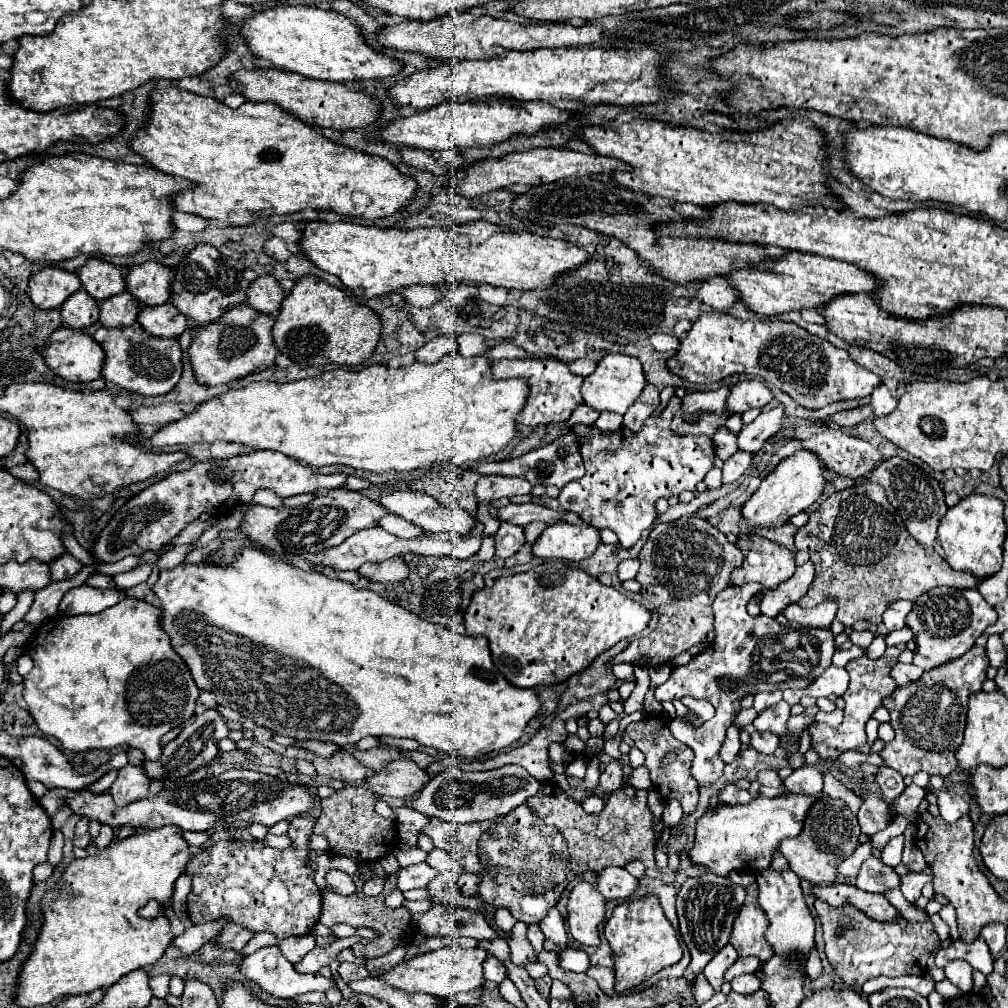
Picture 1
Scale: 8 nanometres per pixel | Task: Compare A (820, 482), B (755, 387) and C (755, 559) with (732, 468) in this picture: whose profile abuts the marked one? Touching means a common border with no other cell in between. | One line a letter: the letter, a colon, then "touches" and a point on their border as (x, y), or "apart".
A: apart
B: apart
C: apart

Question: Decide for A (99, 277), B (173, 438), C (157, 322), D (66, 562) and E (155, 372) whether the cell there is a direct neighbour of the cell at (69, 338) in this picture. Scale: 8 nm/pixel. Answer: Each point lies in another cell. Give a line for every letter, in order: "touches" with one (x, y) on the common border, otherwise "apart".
A: apart
B: apart
C: apart
D: apart
E: touches (103, 352)

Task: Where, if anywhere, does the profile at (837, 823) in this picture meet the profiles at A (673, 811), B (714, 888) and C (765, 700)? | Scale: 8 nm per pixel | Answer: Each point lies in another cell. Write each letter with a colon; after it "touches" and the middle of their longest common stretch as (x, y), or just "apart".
A: apart
B: apart
C: apart

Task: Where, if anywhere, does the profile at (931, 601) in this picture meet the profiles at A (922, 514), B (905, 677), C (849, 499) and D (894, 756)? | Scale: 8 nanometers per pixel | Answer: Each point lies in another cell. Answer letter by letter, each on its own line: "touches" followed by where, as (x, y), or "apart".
A: apart
B: touches (918, 666)
C: touches (945, 586)
D: touches (950, 660)

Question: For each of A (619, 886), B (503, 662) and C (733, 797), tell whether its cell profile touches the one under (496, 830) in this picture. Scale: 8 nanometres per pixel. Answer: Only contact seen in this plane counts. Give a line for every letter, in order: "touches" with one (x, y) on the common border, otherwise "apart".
A: touches (611, 866)
B: apart
C: apart

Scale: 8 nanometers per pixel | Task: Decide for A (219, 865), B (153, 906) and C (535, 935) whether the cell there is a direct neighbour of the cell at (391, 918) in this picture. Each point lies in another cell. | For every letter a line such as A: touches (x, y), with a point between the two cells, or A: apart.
A: touches (320, 905)
B: apart
C: apart

